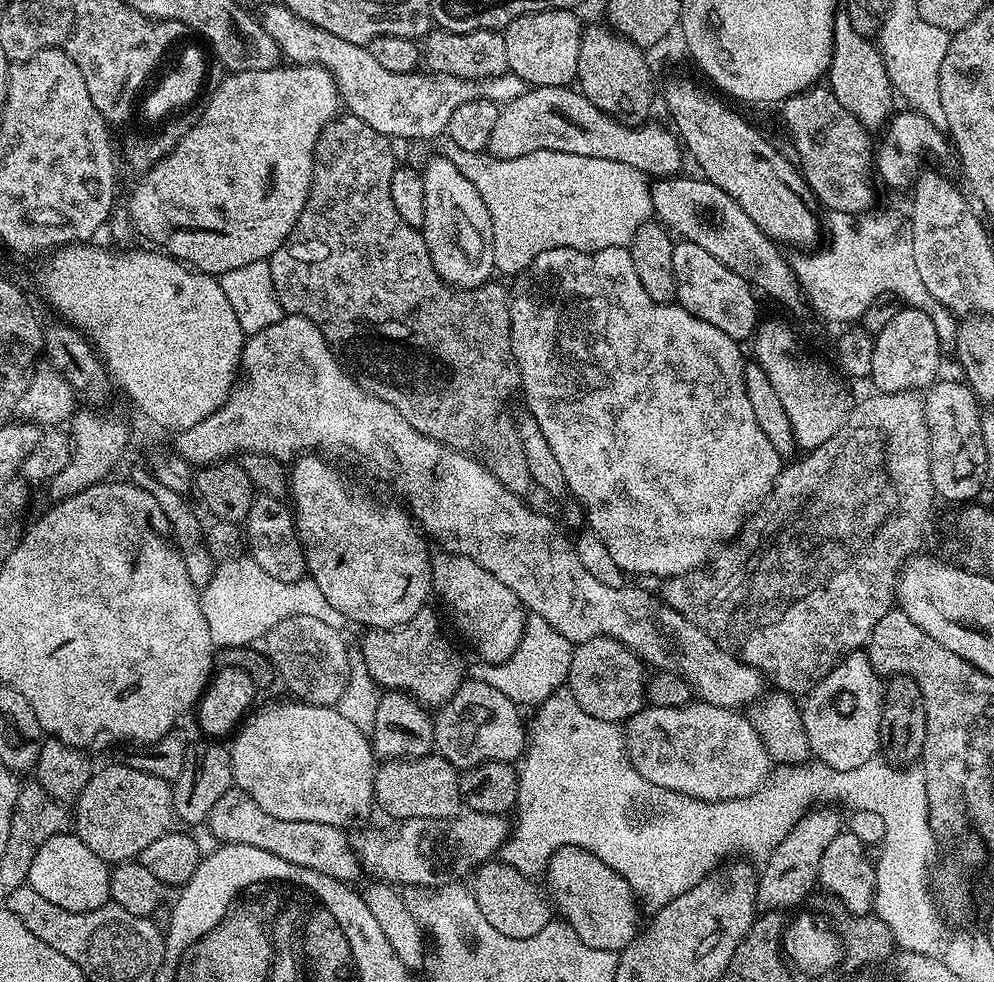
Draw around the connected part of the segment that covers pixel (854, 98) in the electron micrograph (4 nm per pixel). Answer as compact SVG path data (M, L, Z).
M837 11L832 27L832 57L826 73L827 87L831 88L834 98L862 122L869 130L883 129L893 115L892 100L894 89L884 60L880 56L879 47L869 37L858 34L854 30L854 22L850 22L847 11Z

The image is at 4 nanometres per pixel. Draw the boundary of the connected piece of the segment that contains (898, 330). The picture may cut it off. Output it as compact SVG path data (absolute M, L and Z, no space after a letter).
M907 306L901 307L898 314L894 314L894 318L886 325L886 330L875 333L874 336L874 366L872 367L872 374L870 377L871 383L876 383L874 386L876 392L913 392L915 390L927 390L936 383L938 377L941 375L940 372L940 351L942 351L942 345L938 338L938 330L934 326L932 321L931 311L923 308L909 308Z

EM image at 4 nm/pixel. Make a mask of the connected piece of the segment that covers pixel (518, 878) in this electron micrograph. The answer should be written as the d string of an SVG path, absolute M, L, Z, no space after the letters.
M501 860L485 861L476 872L476 880L472 882L472 889L479 914L484 921L494 927L498 934L519 940L532 938L534 934L542 930L543 926L551 923L553 916L551 916L550 904L529 877Z

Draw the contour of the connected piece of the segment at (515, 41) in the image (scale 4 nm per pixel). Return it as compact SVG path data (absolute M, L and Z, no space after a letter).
M551 8L514 18L503 29L508 71L524 79L525 85L568 86L578 70L578 46L582 46L585 25L570 8Z

